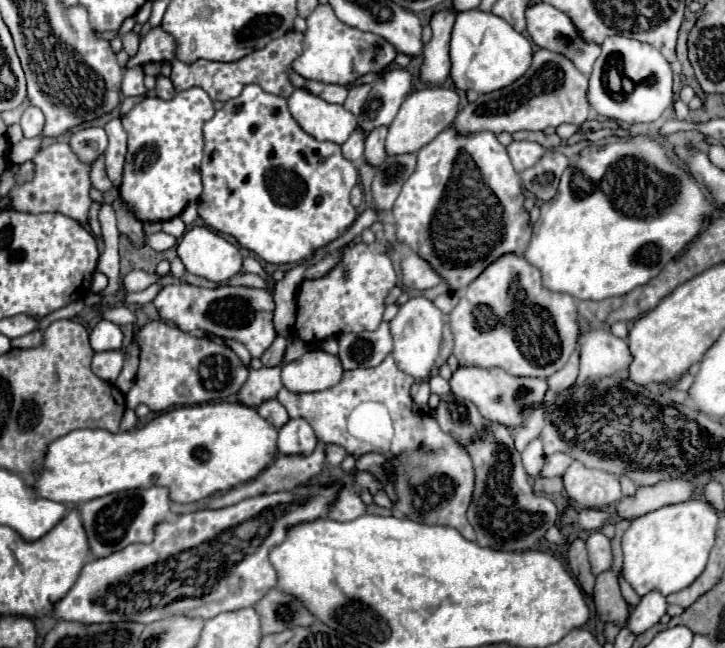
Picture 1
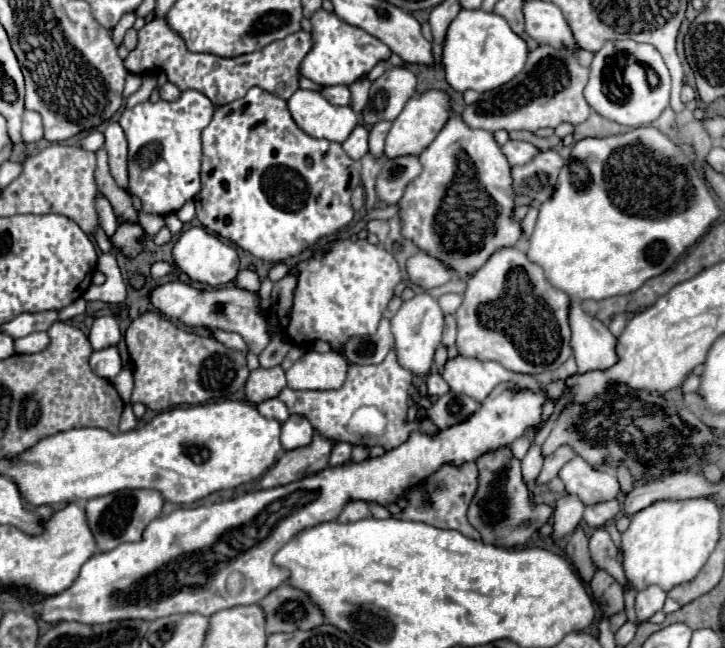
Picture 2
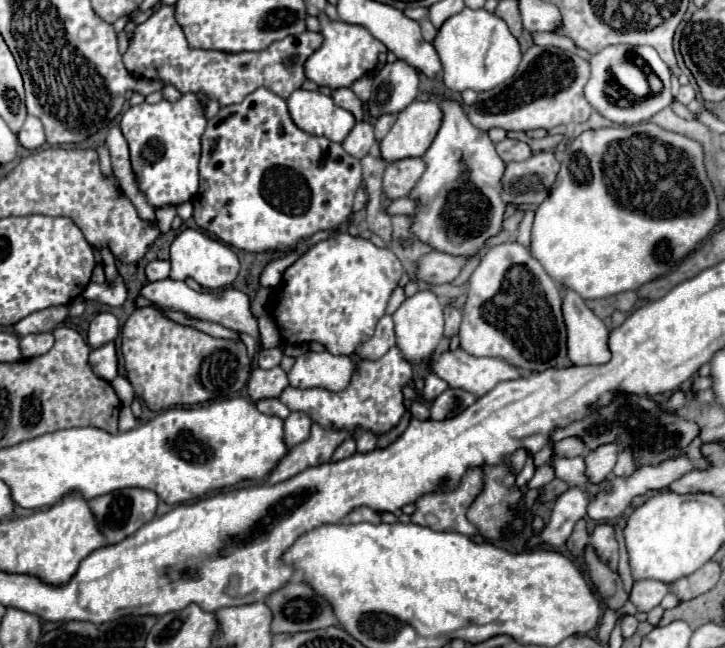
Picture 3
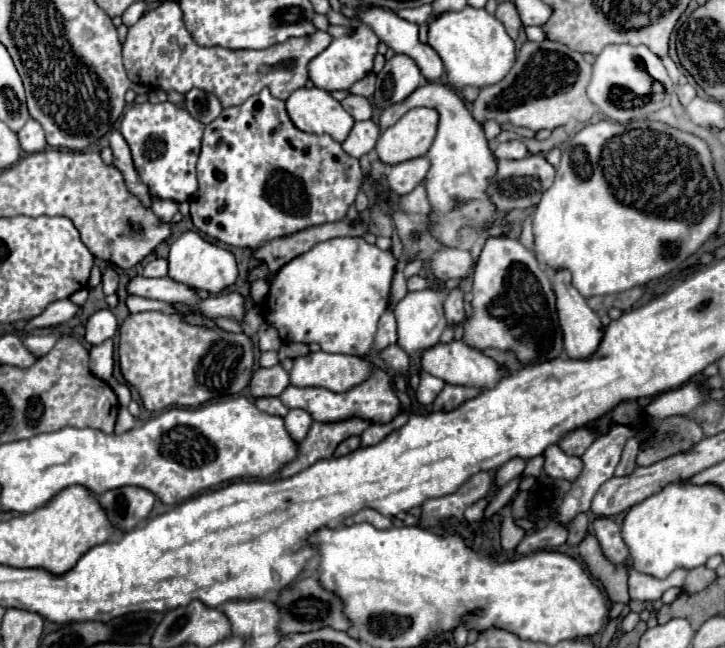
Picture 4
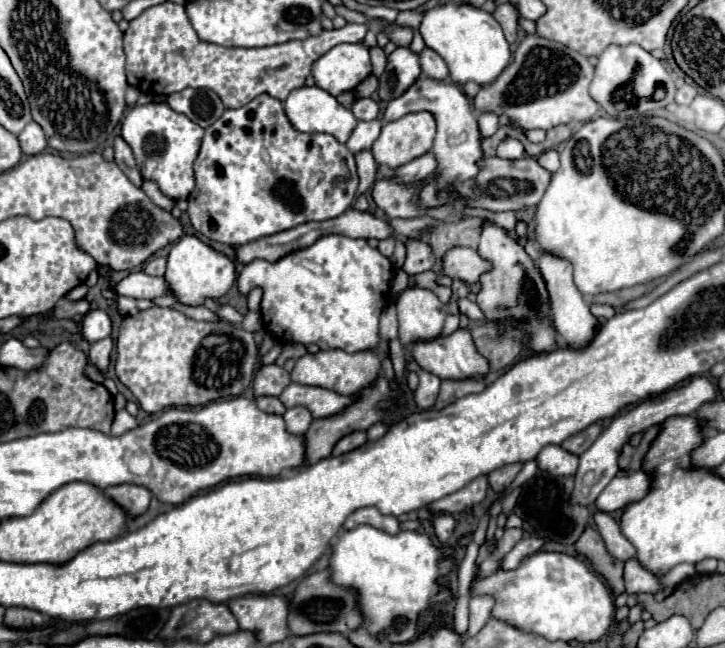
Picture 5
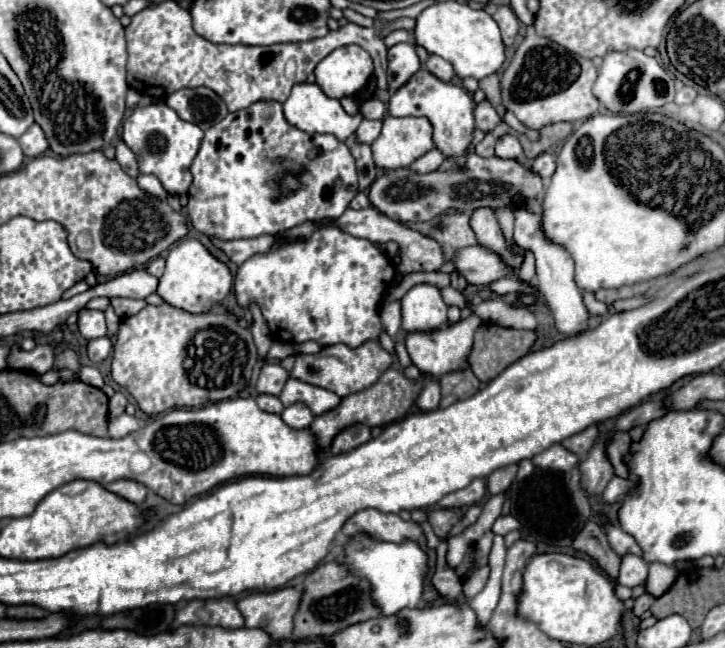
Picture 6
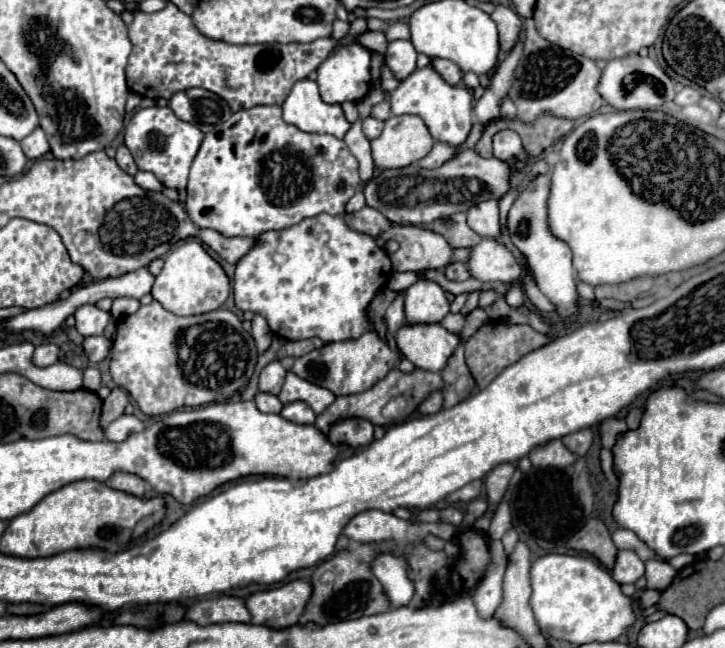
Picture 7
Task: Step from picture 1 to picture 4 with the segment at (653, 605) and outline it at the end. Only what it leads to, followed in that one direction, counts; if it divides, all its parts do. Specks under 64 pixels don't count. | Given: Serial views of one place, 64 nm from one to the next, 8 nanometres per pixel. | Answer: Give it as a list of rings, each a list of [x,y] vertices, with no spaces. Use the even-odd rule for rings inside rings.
[[[630,566],[630,572],[628,572],[630,598],[632,600],[650,600],[650,602],[654,602],[668,588],[672,588],[672,586],[678,586],[680,588],[684,584],[684,580],[686,580],[686,574],[688,574],[686,568],[676,568],[676,572],[672,572],[672,576],[660,580],[660,578],[654,578],[654,576],[636,572],[636,568]]]

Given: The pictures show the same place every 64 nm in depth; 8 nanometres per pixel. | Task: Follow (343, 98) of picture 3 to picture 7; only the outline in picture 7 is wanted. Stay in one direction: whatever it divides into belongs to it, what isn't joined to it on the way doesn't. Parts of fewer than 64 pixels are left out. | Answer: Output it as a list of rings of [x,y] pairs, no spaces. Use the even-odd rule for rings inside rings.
[[[380,102],[380,104],[376,104],[374,108],[372,108],[372,112],[370,112],[370,116],[374,116],[374,118],[378,118],[378,120],[388,120],[390,116],[392,116],[392,110],[390,110],[390,102]]]

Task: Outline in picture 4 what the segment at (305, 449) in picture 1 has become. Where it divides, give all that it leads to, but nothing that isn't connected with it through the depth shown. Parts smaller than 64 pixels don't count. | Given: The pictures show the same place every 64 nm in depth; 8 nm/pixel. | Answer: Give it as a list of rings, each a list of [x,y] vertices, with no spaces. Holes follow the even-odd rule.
[[[296,408],[296,410],[290,410],[290,412],[288,412],[288,416],[284,418],[284,424],[286,424],[288,434],[290,434],[296,442],[300,442],[300,440],[306,436],[306,432],[308,432],[308,428],[310,428],[310,424],[312,424],[312,416],[310,416],[306,410]]]

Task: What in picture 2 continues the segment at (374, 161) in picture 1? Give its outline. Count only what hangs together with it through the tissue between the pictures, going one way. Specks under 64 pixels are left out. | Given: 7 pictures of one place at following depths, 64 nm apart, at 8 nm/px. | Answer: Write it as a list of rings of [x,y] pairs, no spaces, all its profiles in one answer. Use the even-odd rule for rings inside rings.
[[[382,120],[380,124],[374,124],[372,128],[370,128],[370,152],[374,154],[374,156],[382,156],[384,152],[384,138],[386,138],[386,134],[388,134],[388,128],[392,126],[392,122],[390,120]]]

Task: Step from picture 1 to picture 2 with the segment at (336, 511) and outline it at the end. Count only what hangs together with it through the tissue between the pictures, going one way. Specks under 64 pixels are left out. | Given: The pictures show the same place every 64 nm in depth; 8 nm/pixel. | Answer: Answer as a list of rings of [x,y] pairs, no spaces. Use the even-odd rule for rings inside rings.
[[[350,502],[346,504],[344,512],[338,516],[338,522],[356,522],[356,520],[364,520],[372,516],[370,514],[370,508],[366,502]]]

